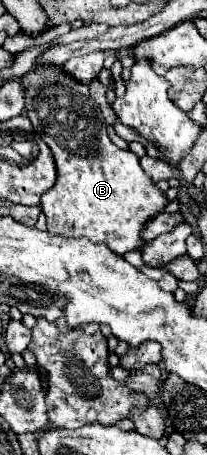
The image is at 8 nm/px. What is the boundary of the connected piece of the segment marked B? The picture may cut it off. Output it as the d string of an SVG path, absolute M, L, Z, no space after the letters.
M35 65L29 73L25 73L25 115L33 123L33 129L41 135L41 139L49 145L55 167L57 167L57 183L41 195L41 209L47 217L47 231L53 235L71 235L71 237L87 237L93 243L105 243L113 253L125 255L127 251L141 247L139 231L141 227L163 211L169 203L167 197L153 185L149 175L139 165L139 157L131 151L123 151L113 145L107 135L105 119L97 103L89 101L89 87L77 83L71 75L65 75L61 67L45 67Z

